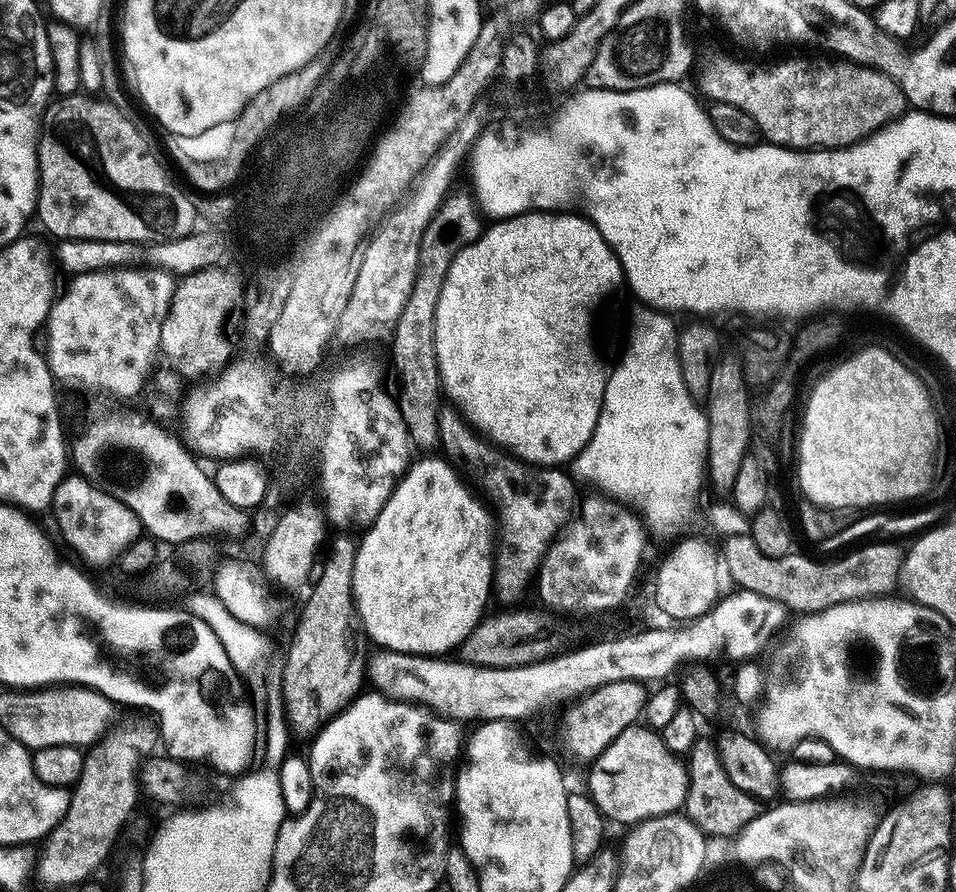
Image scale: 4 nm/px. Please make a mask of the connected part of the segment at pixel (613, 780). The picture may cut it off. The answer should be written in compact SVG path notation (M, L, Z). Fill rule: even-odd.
M647 726L622 730L604 753L591 761L590 768L587 795L609 821L633 826L656 816L679 813L684 807L688 793L685 761L667 748L659 731Z

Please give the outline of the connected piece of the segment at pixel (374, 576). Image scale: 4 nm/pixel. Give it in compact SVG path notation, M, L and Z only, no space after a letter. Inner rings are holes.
M428 454L425 460L417 459L408 465L408 471L404 477L396 483L396 489L390 494L386 506L378 514L378 518L369 524L364 537L359 537L356 545L356 557L354 558L354 578L352 579L352 603L356 605L358 624L364 627L364 632L381 649L390 652L408 652L412 656L435 656L443 657L451 650L459 649L464 639L476 629L482 617L485 615L484 607L488 604L488 596L493 595L492 591L492 561L494 559L494 540L490 535L490 512L483 503L472 497L473 489L451 468L447 459L436 454Z

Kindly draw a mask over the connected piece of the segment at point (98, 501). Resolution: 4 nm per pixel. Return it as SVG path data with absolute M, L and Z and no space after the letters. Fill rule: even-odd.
M79 474L65 475L64 481L54 490L54 498L50 509L56 515L56 524L64 535L64 540L85 560L96 568L104 568L107 564L115 565L120 556L135 540L141 539L140 520L118 498L109 492L103 492L97 484L84 479Z

